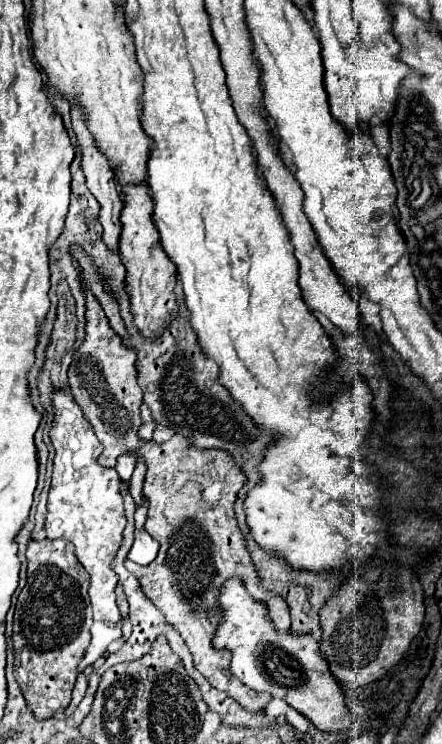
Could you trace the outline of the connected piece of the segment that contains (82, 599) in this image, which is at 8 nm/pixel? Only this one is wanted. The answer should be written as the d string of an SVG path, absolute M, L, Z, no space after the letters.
M31 540L27 544L27 584L19 592L13 620L13 650L17 656L15 678L23 690L23 696L37 720L45 720L63 714L71 702L71 690L77 678L77 662L89 646L93 618L89 614L89 574L81 570L73 554L73 544L65 540Z

